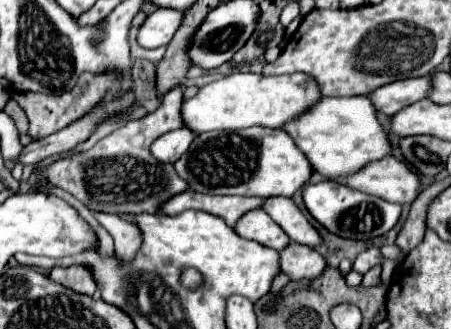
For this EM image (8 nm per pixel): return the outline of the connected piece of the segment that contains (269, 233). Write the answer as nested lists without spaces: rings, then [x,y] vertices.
[[[262,208],[244,214],[236,222],[234,230],[242,238],[256,240],[256,242],[270,246],[270,248],[276,248],[276,250],[284,250],[284,246],[290,244],[288,234],[284,234],[284,230],[272,218],[268,218],[268,214]]]

